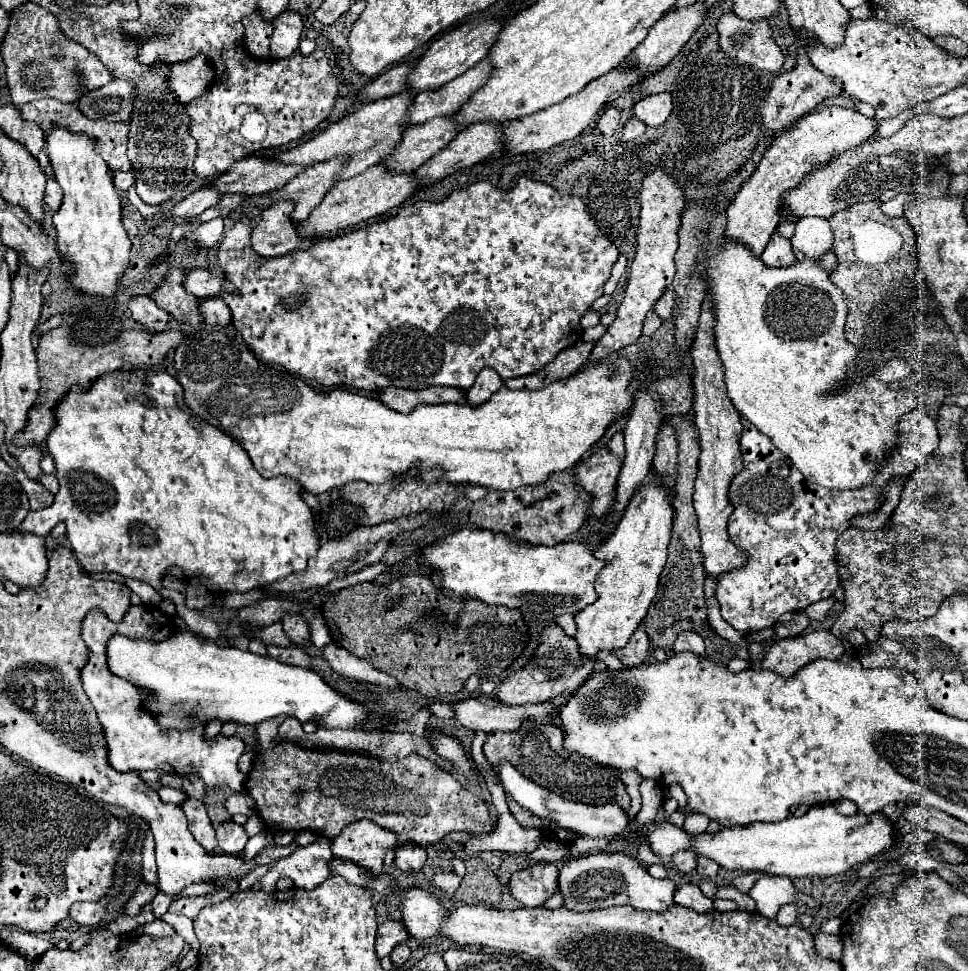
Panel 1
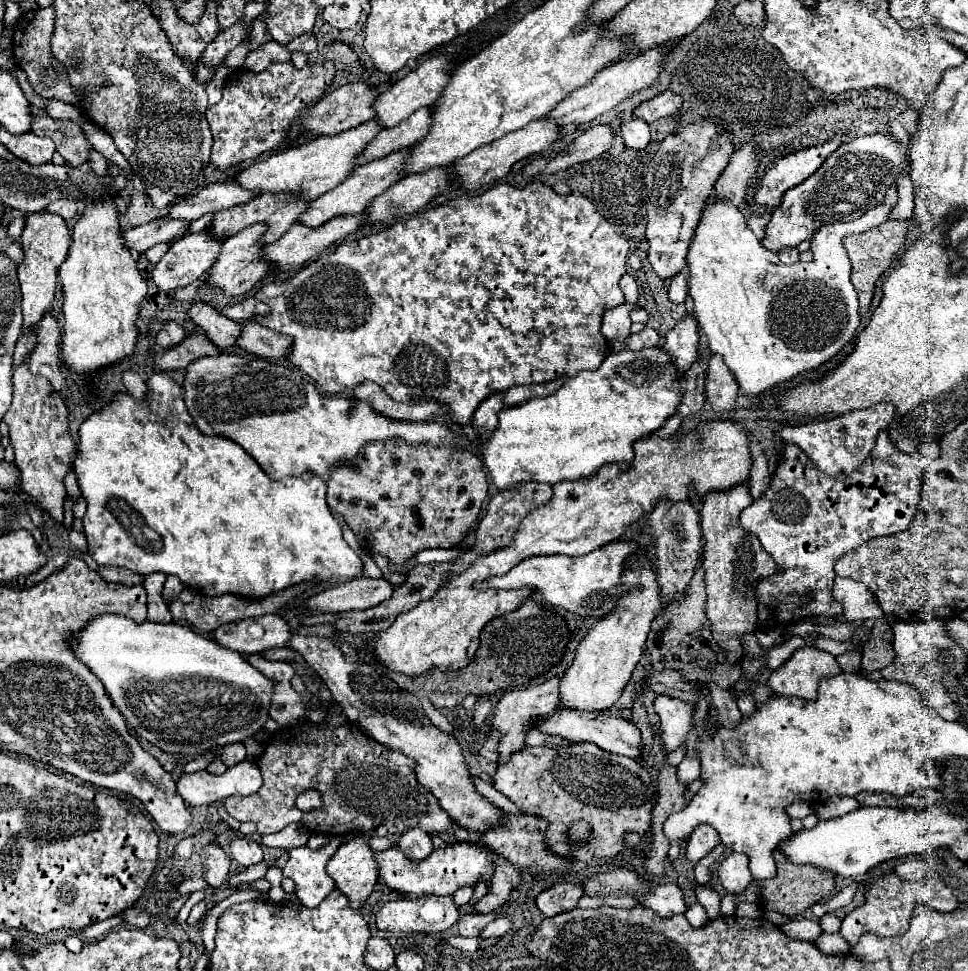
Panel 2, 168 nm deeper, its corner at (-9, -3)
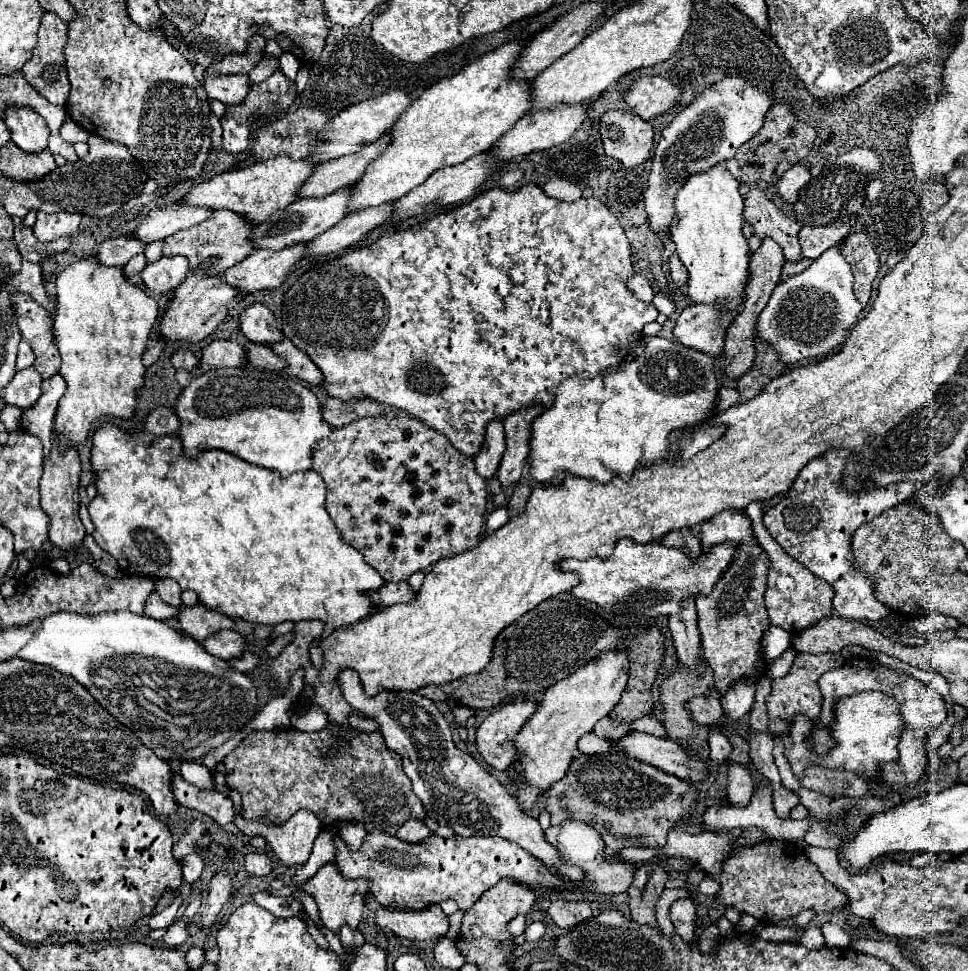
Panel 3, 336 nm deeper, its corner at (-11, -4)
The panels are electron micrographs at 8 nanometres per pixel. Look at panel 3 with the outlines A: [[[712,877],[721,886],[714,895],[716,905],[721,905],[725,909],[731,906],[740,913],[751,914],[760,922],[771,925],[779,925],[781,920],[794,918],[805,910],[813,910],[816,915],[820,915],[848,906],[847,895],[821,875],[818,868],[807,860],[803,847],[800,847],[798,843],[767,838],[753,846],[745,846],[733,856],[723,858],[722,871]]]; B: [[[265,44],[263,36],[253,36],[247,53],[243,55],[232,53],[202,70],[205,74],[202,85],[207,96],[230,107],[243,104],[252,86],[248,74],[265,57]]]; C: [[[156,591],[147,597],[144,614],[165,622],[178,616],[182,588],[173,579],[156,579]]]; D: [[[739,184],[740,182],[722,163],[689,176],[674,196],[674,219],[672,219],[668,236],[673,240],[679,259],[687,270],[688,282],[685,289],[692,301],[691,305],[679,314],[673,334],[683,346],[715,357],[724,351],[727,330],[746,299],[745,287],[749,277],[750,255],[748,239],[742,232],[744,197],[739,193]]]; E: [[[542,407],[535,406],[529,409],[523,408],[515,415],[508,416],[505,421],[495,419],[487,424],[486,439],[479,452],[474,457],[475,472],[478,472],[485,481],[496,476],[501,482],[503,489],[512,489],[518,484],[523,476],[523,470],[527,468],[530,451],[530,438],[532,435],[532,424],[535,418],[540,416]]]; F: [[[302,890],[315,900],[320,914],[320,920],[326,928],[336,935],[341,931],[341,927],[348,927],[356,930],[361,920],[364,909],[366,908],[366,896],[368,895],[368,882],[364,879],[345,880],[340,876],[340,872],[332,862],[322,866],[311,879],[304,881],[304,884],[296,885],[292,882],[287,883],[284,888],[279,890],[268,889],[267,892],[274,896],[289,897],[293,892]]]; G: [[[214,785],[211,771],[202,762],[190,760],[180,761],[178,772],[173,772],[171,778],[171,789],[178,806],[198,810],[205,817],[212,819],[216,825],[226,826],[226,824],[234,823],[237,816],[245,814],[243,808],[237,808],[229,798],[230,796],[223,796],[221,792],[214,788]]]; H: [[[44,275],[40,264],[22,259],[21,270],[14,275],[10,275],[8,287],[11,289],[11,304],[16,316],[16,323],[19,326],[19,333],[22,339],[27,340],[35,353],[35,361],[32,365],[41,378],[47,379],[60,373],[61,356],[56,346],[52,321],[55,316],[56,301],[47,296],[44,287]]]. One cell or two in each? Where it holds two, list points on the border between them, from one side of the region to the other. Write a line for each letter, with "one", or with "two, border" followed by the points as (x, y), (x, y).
A: one
B: two, border (247, 75), (222, 74), (217, 77), (205, 78)
C: two, border (156, 591), (164, 601), (178, 608)
D: two, border (692, 303), (718, 301), (727, 310), (732, 308), (739, 309)
E: two, border (504, 421), (505, 449), (499, 460), (498, 468), (495, 472), (496, 475)
F: one
G: two, border (178, 771), (189, 782), (201, 788), (214, 788)
H: two, border (11, 290), (14, 288), (18, 291), (24, 291), (47, 312), (47, 315), (52, 320)

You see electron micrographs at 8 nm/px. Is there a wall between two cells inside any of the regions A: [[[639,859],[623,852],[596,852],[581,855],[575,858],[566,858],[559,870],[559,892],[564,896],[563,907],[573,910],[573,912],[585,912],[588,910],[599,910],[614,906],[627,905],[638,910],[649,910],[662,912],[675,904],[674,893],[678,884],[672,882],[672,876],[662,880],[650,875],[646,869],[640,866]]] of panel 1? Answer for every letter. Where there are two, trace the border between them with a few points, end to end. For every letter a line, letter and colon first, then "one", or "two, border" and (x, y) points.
A: one

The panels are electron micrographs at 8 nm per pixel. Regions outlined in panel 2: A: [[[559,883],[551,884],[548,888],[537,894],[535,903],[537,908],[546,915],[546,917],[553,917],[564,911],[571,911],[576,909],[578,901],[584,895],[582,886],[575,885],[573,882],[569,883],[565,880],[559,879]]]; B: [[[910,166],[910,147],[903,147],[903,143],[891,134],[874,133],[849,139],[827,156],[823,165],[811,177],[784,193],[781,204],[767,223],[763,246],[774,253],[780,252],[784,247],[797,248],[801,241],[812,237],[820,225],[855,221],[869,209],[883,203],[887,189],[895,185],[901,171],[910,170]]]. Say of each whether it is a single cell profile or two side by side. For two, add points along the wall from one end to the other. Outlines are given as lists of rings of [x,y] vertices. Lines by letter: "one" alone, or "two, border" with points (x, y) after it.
A: one
B: one

